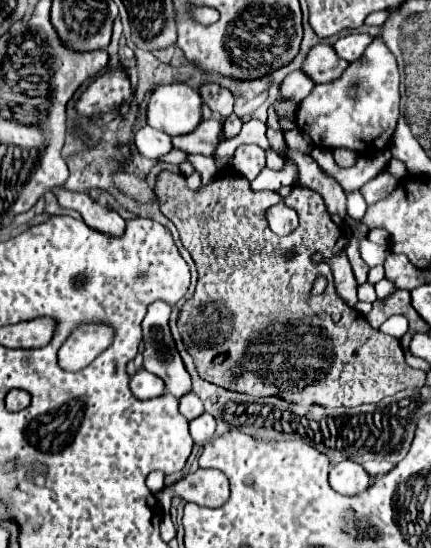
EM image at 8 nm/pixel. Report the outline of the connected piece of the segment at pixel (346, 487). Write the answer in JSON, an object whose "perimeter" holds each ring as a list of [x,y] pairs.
{"perimeter":[[[341,461],[329,471],[329,485],[341,495],[359,495],[367,489],[369,475],[355,461]]]}

